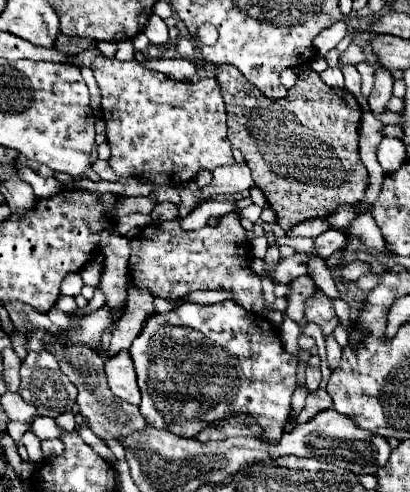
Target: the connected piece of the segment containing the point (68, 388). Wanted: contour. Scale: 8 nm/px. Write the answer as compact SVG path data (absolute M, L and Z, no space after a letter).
M29 352L27 358L21 362L21 388L19 394L25 402L37 408L37 416L49 416L57 418L63 412L71 412L77 398L77 388L71 380L61 372L55 356L51 352Z

